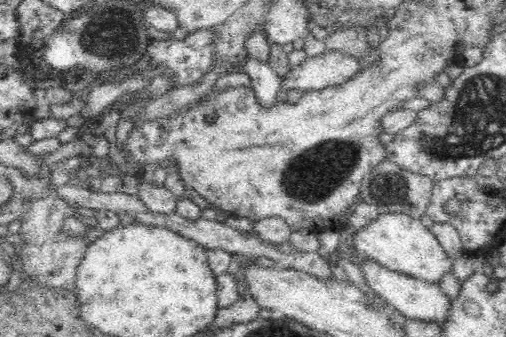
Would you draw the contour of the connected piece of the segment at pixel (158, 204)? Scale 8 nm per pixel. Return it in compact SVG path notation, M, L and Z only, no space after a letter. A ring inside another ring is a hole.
M142 170L137 173L137 176L142 179L142 183L139 185L136 194L149 211L165 215L176 211L178 197L175 193L172 193L163 185L155 185L146 181Z

